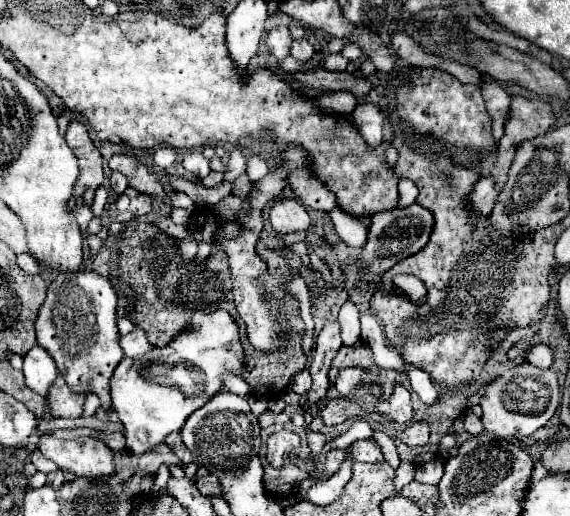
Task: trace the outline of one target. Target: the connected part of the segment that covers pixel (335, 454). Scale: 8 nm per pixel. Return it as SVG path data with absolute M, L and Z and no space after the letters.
M332 449L329 451L326 456L326 472L324 471L324 474L326 474L326 476L333 475L339 469L339 466L346 457L345 453L346 450L343 449Z

